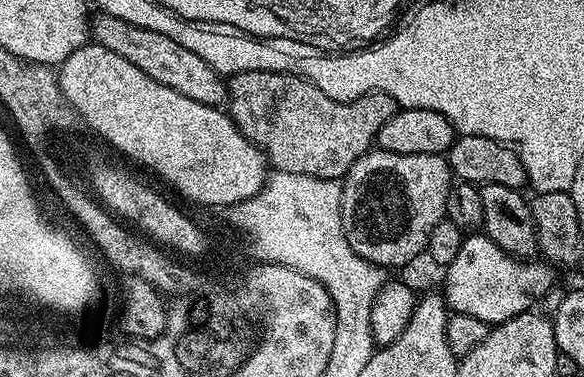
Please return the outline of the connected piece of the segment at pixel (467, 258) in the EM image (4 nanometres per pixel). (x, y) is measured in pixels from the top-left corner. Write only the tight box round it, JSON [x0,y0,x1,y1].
[445,232,556,324]

